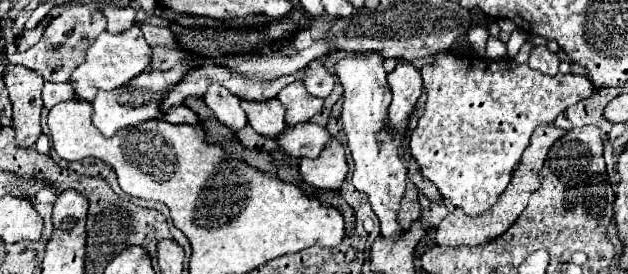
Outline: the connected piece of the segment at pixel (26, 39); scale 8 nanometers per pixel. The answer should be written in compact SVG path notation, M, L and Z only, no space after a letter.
M43 18L37 28L23 32L23 34L17 38L17 50L23 52L23 50L27 50L31 44L37 44L37 42L39 42L39 36L43 34L43 28L47 28L47 24L49 24L49 20Z

